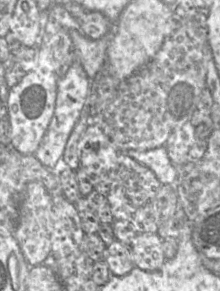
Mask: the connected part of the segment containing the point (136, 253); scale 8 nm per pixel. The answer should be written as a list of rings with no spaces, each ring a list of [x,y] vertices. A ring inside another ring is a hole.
[[[138,233],[129,248],[135,267],[143,271],[156,271],[165,262],[163,239],[157,233]]]

